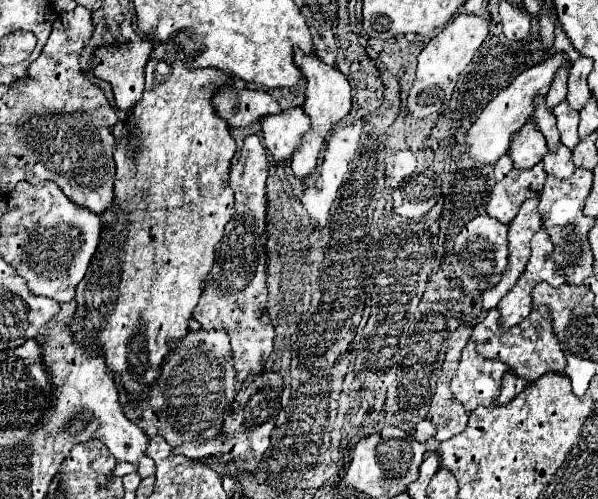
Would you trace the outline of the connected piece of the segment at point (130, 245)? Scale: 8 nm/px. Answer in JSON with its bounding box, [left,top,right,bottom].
[70,42,236,400]

